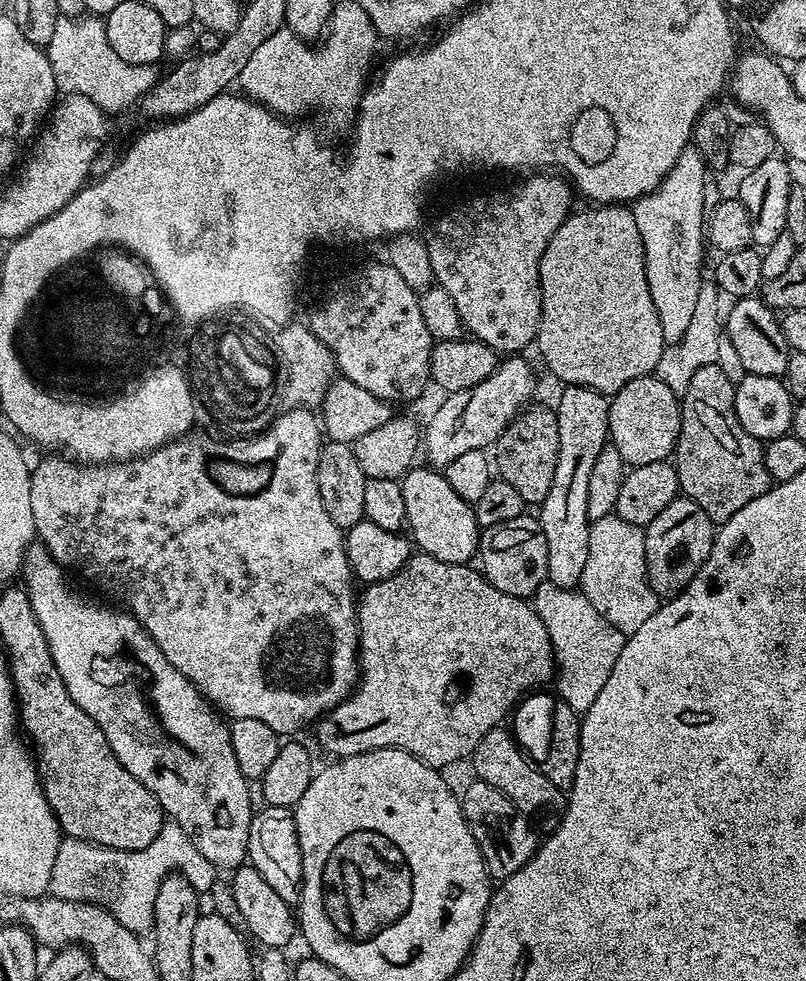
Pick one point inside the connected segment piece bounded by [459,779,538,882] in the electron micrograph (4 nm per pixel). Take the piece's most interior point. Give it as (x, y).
(506, 841)

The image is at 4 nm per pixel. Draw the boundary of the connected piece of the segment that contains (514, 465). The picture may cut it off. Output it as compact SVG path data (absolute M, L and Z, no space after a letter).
M532 407L521 410L497 438L494 445L494 468L499 479L510 482L510 486L514 486L518 494L522 494L525 505L538 506L546 498L546 494L550 494L550 482L554 482L554 466L558 466L558 418L551 407Z

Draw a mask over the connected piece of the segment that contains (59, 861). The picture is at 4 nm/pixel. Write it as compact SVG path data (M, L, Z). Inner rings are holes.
M165 821L162 830L157 838L140 851L119 851L117 848L106 848L98 844L86 842L84 839L74 839L63 837L59 844L57 857L54 858L53 869L50 870L50 886L47 893L54 897L68 901L78 901L88 899L100 904L106 903L107 908L116 917L122 926L137 934L144 934L144 931L153 929L154 902L157 900L158 888L169 875L177 872L184 876L194 886L196 892L201 894L209 893L218 882L219 869L212 862L203 857L202 852L194 846L192 840L186 835L177 823ZM109 886L107 892L104 889Z

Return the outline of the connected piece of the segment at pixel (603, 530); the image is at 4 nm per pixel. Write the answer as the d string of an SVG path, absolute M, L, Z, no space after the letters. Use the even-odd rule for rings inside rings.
M615 514L591 521L590 558L586 558L586 570L582 570L578 588L591 606L594 606L594 609L598 610L611 626L617 627L625 634L630 634L638 630L638 626L643 626L650 619L650 614L654 614L662 603L660 597L654 594L654 590L648 584L644 529L630 522L622 522L622 518L618 518Z

